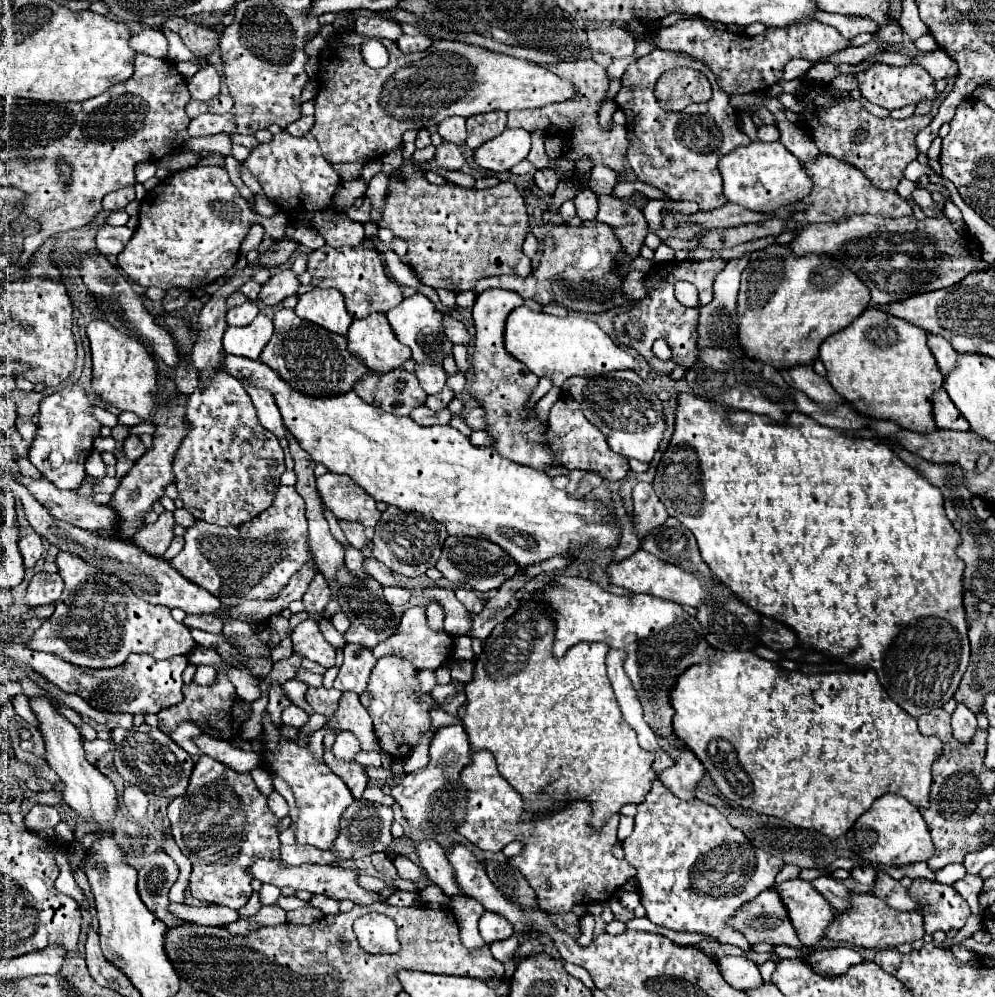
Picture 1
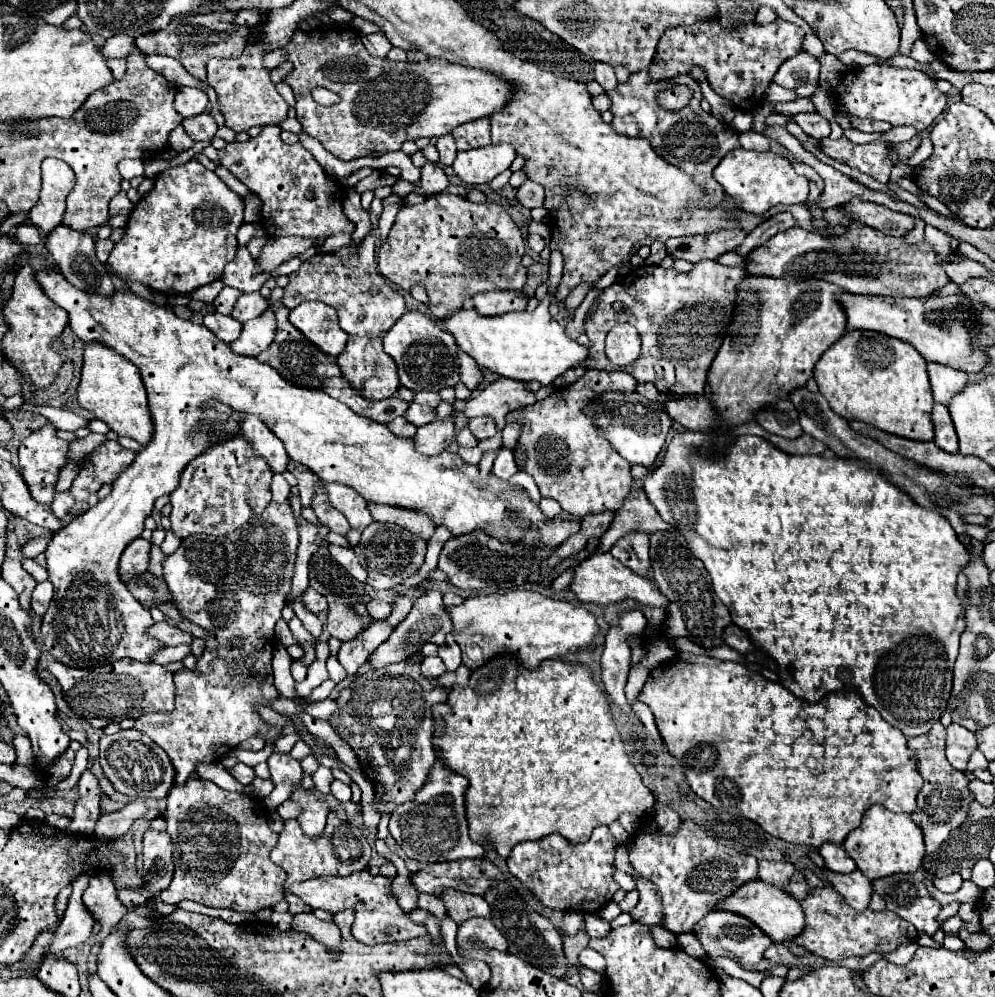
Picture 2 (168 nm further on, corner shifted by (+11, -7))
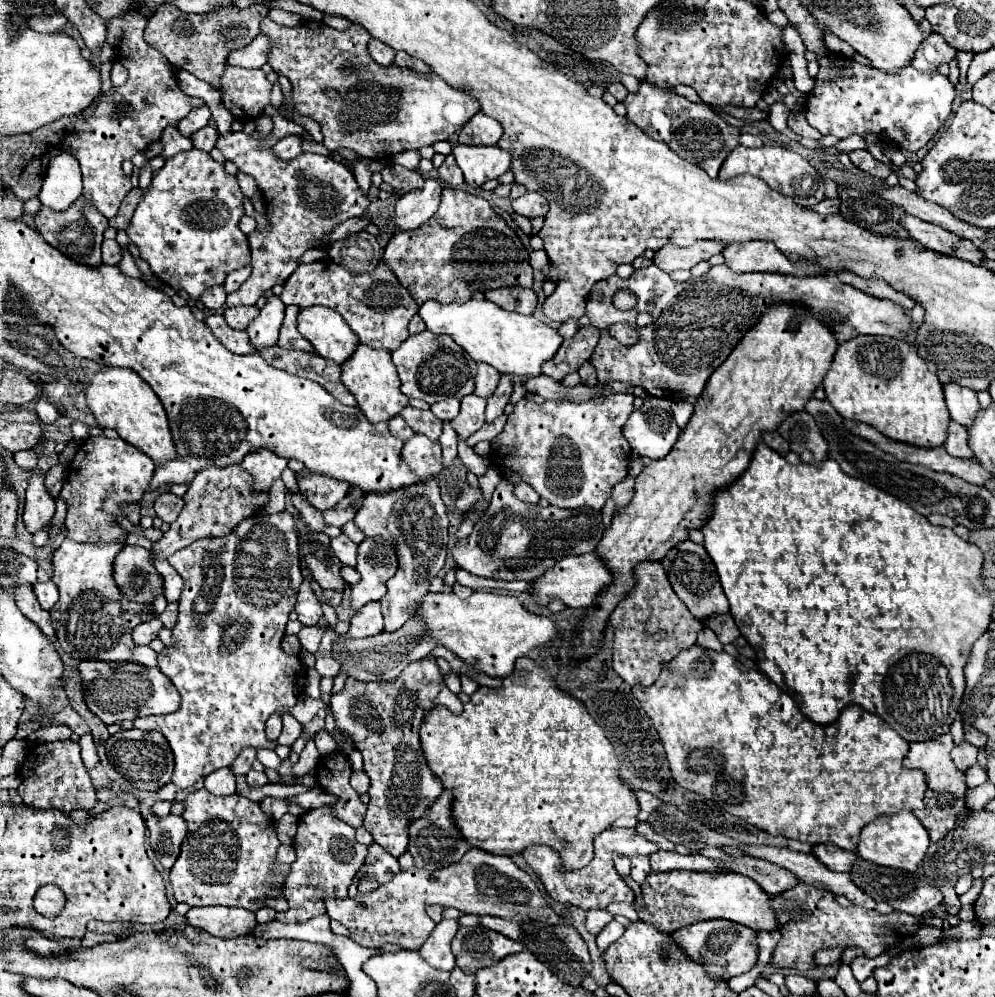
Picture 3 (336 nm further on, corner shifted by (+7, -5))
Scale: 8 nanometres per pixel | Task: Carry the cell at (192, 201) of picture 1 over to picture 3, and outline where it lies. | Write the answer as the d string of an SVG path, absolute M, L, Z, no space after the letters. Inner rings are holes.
M193 148L169 158L161 170L153 172L153 180L135 210L127 236L139 248L141 258L149 262L151 272L163 284L171 286L175 292L183 290L193 300L199 300L207 288L223 284L229 272L251 264L247 236L237 226L243 214L243 192L237 178L227 174L223 164L215 162L207 152Z

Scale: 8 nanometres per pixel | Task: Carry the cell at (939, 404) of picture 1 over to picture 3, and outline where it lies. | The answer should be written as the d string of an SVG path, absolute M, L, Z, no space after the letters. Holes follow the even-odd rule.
M951 420L949 424L949 436L945 442L945 450L947 454L955 456L955 458L973 458L973 450L969 448L969 434L961 424L955 424Z

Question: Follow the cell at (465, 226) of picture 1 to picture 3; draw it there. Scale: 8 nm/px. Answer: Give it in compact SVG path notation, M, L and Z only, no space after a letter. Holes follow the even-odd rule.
M443 188L439 210L419 232L395 232L391 236L383 252L383 262L419 304L425 300L463 304L475 292L503 286L533 286L529 252L515 230L495 214L487 200L453 188Z

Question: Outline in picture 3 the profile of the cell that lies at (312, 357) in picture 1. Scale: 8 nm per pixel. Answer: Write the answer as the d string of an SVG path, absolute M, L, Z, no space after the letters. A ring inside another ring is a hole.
M287 306L285 310L285 320L283 320L283 326L281 326L281 334L279 334L279 346L281 348L299 348L299 350L305 350L305 352L313 352L313 346L311 342L307 342L299 330L297 330L297 314L301 310L297 306Z

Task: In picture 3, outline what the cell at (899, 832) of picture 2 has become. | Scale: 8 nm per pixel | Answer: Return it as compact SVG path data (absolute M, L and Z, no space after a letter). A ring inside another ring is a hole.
M901 810L893 816L877 818L867 828L863 828L861 838L859 838L859 846L857 846L857 854L873 864L879 864L879 866L915 872L919 862L923 860L929 844L931 844L931 840L927 836L927 830L919 824L915 814L909 810Z

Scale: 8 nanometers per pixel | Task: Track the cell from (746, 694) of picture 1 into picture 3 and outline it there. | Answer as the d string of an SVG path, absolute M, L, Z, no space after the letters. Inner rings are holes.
M693 646L691 650L683 650L675 660L663 664L661 676L657 678L657 682L649 688L645 686L633 686L631 688L633 696L641 702L643 710L647 712L647 716L651 718L659 740L665 748L667 760L669 760L669 768L671 774L675 778L675 782L687 790L693 790L713 802L717 802L725 812L743 818L745 822L753 824L759 830L765 830L773 836L785 836L785 838L793 838L793 840L801 840L801 842L809 842L809 844L819 844L819 842L831 842L843 850L855 850L857 842L859 842L859 834L861 830L871 824L873 820L877 820L879 816L891 816L903 808L907 810L917 810L923 808L923 796L925 796L925 776L919 770L911 770L903 766L903 756L909 750L909 744L895 732L889 728L889 724L885 724L879 716L859 708L859 706L847 706L847 710L841 712L839 720L829 724L829 726L819 726L813 724L811 720L803 718L803 714L799 712L797 704L793 702L793 698L785 692L781 692L779 688L775 688L775 684L771 684L771 680L767 680L767 676L763 676L757 670L749 670L747 666L743 666L741 662L737 662L733 656L729 656L727 652L715 652L715 650L707 650L703 646Z

